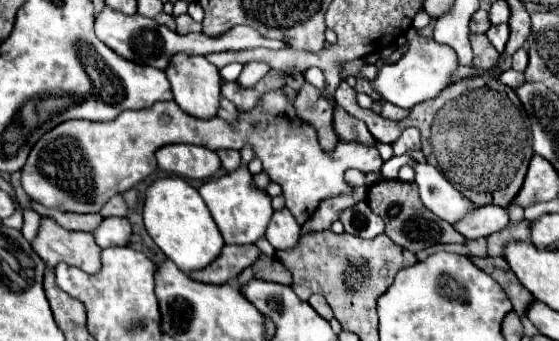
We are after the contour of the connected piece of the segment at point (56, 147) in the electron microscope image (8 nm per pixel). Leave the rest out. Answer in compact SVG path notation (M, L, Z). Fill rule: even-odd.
M270 90L264 94L260 106L240 114L236 126L228 126L222 118L192 118L184 114L174 100L156 102L144 110L124 110L110 122L66 120L32 146L28 162L22 168L22 188L34 202L46 208L76 214L100 212L114 194L134 188L156 170L154 154L158 148L176 142L198 144L210 150L240 150L244 144L252 144L270 180L282 186L286 208L300 224L314 214L322 200L352 192L352 186L344 180L344 170L358 168L362 172L380 172L384 164L376 148L366 148L356 142L338 142L332 154L322 152L314 126L296 116L294 106L286 100L282 90ZM160 114L170 116L172 122L162 124L158 118Z

